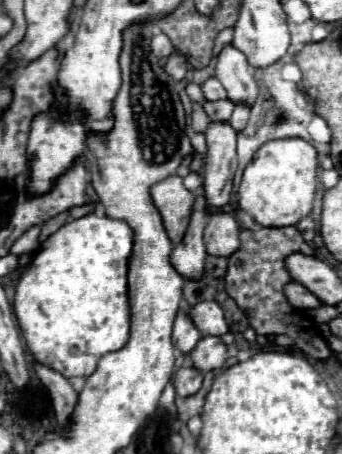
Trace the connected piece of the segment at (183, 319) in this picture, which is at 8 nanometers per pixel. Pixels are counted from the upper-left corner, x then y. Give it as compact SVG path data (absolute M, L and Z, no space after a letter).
M187 308L179 310L177 320L175 320L175 328L173 328L173 342L175 342L175 346L181 352L189 354L195 348L195 344L199 342L199 338L201 338L201 332L197 330L189 310Z

